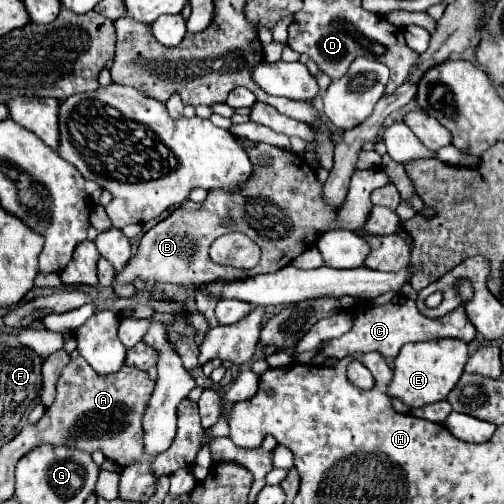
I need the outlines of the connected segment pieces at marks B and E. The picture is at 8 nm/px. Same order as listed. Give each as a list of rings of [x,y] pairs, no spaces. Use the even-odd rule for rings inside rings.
[[[257,144],[255,148],[245,150],[253,164],[253,178],[235,192],[209,192],[199,208],[193,202],[185,202],[171,212],[163,222],[145,232],[139,252],[123,268],[123,274],[117,274],[115,282],[133,282],[135,278],[149,284],[171,282],[177,286],[203,286],[219,280],[235,282],[257,274],[277,272],[315,244],[321,230],[331,226],[337,216],[337,210],[331,210],[321,200],[323,186],[319,184],[315,170],[311,170],[299,154],[269,144]],[[229,232],[247,234],[257,242],[261,248],[261,264],[257,264],[257,270],[223,268],[211,262],[209,246]]]
[[[443,338],[443,340],[429,340],[429,342],[415,342],[401,348],[393,364],[393,378],[389,382],[389,398],[397,398],[409,408],[421,408],[433,402],[441,402],[453,390],[457,380],[463,374],[463,366],[469,358],[467,344]]]

